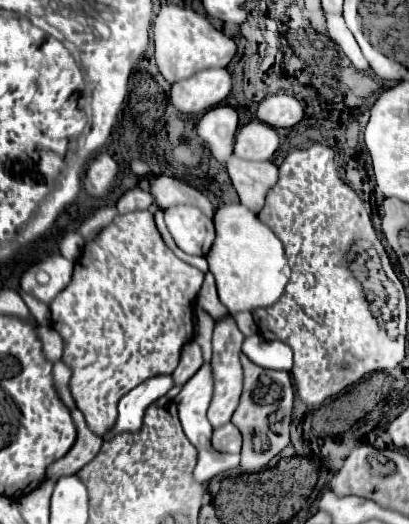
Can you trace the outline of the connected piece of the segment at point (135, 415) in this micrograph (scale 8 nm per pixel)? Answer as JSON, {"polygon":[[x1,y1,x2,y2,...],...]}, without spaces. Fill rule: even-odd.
{"polygon":[[172,373,166,375,154,375,146,381,142,381,138,387,128,391,120,403,118,403,118,419,114,427,106,433,104,439,112,439,120,433,138,433,142,429,144,413,150,403,164,397,174,387]]}

